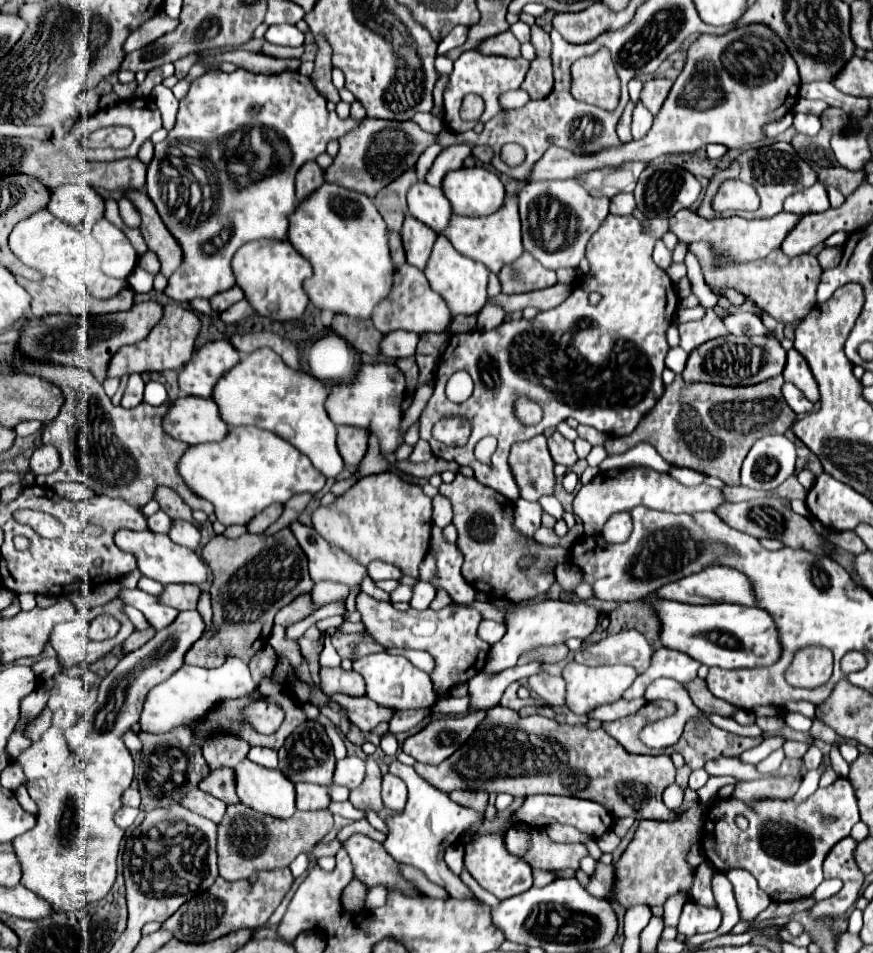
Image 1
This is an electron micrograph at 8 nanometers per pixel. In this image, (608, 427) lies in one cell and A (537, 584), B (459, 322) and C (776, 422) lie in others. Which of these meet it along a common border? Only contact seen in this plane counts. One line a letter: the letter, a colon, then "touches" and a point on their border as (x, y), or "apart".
A: touches (492, 489)
B: touches (464, 331)
C: touches (642, 417)

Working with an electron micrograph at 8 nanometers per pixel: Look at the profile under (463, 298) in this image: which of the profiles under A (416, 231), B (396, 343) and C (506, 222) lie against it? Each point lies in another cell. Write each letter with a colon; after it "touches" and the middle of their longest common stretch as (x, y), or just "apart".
A: touches (430, 253)
B: apart
C: touches (465, 255)

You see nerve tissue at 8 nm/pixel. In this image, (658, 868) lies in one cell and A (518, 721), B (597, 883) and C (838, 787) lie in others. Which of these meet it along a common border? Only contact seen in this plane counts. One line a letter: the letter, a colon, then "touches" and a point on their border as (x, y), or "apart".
A: touches (660, 819)
B: touches (612, 883)
C: touches (702, 824)

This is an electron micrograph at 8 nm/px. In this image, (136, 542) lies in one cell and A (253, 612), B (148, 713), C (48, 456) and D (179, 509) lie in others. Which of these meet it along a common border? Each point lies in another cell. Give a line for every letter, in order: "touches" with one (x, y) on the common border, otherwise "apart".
A: touches (203, 561)
B: apart
C: apart
D: apart

